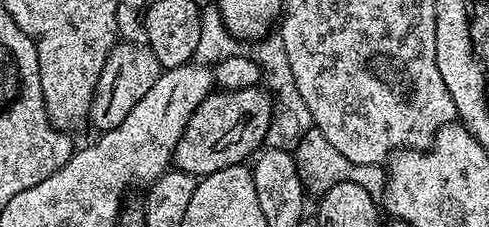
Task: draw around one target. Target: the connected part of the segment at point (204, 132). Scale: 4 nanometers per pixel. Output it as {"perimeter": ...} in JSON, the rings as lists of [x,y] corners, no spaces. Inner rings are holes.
{"perimeter":[[[256,86],[242,90],[218,89],[207,95],[203,104],[199,104],[199,108],[195,108],[191,120],[187,120],[187,128],[183,128],[183,136],[179,136],[179,142],[175,144],[172,165],[178,170],[198,176],[242,165],[250,155],[262,149],[268,125],[272,120],[273,103],[274,99],[269,91]]]}

